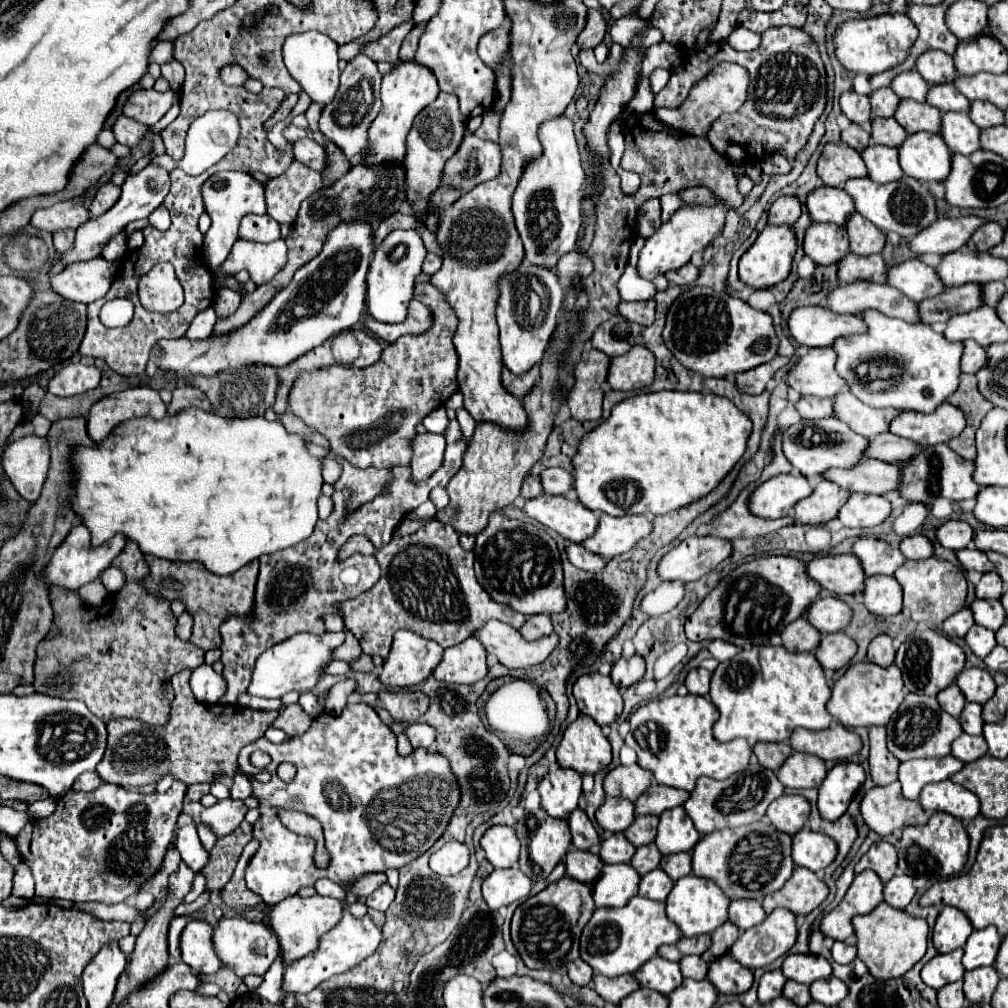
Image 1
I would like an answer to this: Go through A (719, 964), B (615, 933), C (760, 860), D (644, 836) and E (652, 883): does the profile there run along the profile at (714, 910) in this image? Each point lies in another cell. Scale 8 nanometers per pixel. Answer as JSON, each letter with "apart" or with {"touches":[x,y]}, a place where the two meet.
{"A":"apart","B":{"touches":[671,919]},"C":{"touches":[714,883]},"D":"apart","E":{"touches":[669,891]}}

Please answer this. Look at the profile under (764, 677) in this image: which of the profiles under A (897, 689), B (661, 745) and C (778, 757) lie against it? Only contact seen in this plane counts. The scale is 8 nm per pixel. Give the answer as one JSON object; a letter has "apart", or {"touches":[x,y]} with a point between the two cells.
{"A":{"touches":[827,703]},"B":{"touches":[720,740]},"C":{"touches":[769,741]}}

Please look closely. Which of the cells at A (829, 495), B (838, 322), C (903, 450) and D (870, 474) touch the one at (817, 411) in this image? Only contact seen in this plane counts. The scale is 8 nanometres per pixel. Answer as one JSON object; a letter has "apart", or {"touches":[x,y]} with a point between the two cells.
{"A":"apart","B":"apart","C":"apart","D":"apart"}

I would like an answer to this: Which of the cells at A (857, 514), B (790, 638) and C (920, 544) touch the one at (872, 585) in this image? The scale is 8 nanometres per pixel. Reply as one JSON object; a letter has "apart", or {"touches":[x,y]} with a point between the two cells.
{"A":"apart","B":"apart","C":"apart"}

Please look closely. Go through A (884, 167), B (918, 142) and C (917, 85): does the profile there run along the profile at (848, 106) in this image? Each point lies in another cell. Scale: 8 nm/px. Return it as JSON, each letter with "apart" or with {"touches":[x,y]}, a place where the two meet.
{"A":"apart","B":"apart","C":"apart"}

